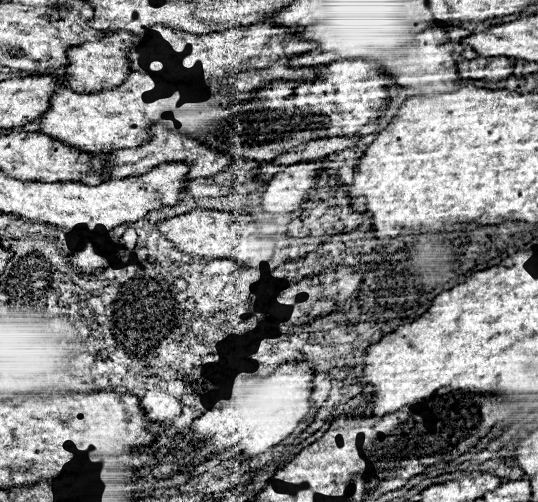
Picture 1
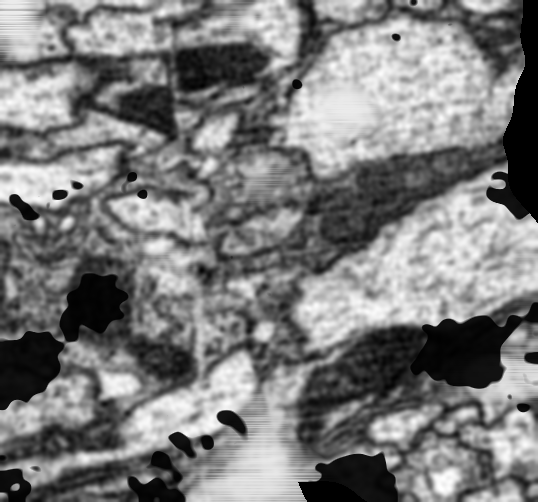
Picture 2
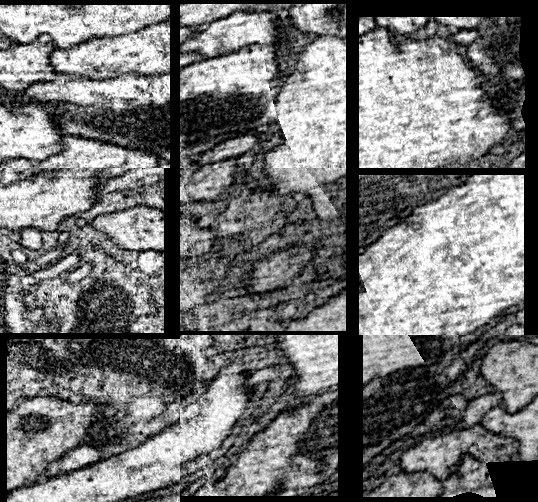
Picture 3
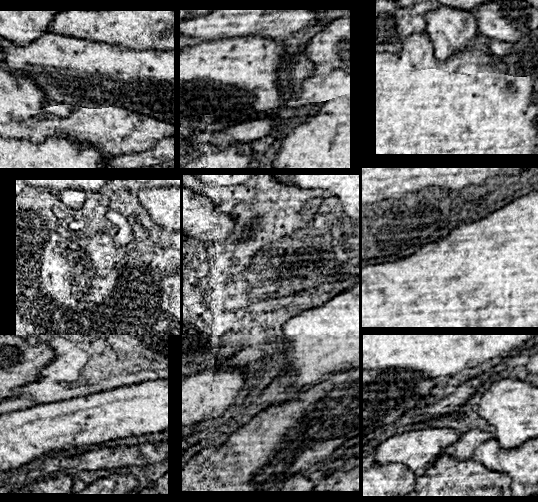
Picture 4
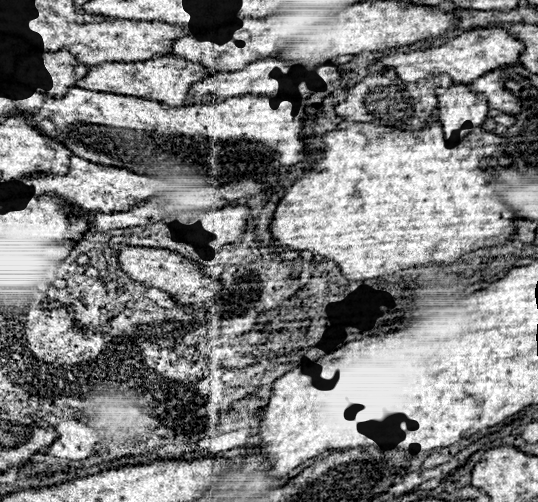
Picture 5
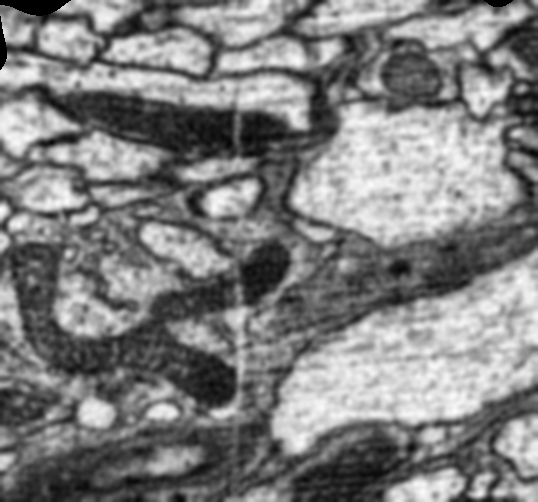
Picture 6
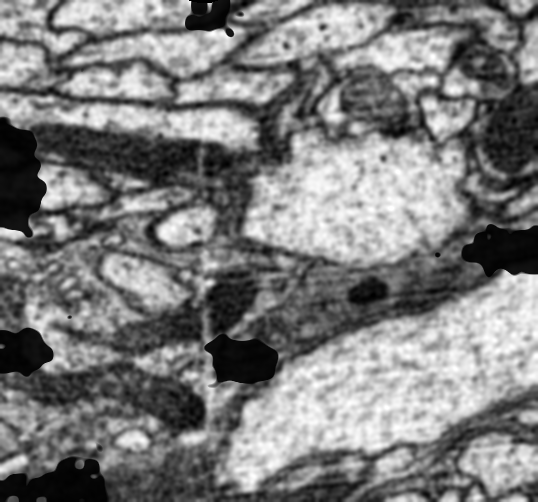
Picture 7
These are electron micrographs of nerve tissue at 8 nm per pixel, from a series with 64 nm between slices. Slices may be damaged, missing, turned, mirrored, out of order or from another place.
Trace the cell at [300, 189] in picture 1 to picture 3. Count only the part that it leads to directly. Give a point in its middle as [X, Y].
[212, 180]

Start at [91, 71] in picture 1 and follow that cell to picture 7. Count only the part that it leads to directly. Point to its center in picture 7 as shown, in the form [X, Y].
[23, 67]

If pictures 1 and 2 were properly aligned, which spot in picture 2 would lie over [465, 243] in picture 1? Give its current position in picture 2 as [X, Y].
[406, 174]

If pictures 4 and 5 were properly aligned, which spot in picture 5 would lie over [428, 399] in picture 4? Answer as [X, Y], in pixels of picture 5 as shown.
[425, 471]

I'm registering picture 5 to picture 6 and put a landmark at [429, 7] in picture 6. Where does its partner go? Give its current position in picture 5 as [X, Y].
[405, 36]

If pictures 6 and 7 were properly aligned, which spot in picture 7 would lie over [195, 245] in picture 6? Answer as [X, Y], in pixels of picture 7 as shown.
[161, 274]

